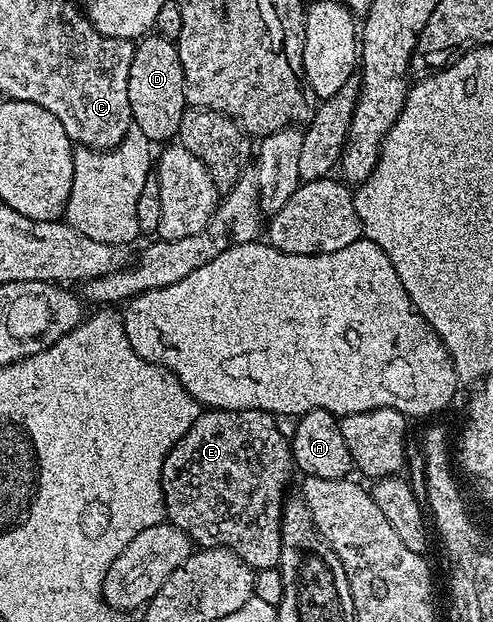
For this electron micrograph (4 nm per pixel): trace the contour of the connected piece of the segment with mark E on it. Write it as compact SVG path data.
M206 409L205 411L199 412L198 417L192 423L192 427L187 431L185 437L181 437L180 440L174 444L172 451L168 451L168 455L164 459L164 467L162 468L162 500L164 502L164 517L167 522L171 525L175 525L180 531L189 533L190 540L195 546L204 549L230 549L236 555L240 555L240 559L244 559L244 563L248 563L255 571L259 569L276 569L279 568L278 560L282 554L282 542L284 540L284 534L282 534L282 505L284 509L284 502L287 500L288 492L286 488L290 485L290 476L295 476L296 466L294 463L294 456L290 450L290 443L287 437L282 433L281 424L276 420L275 414L265 413L262 409Z

